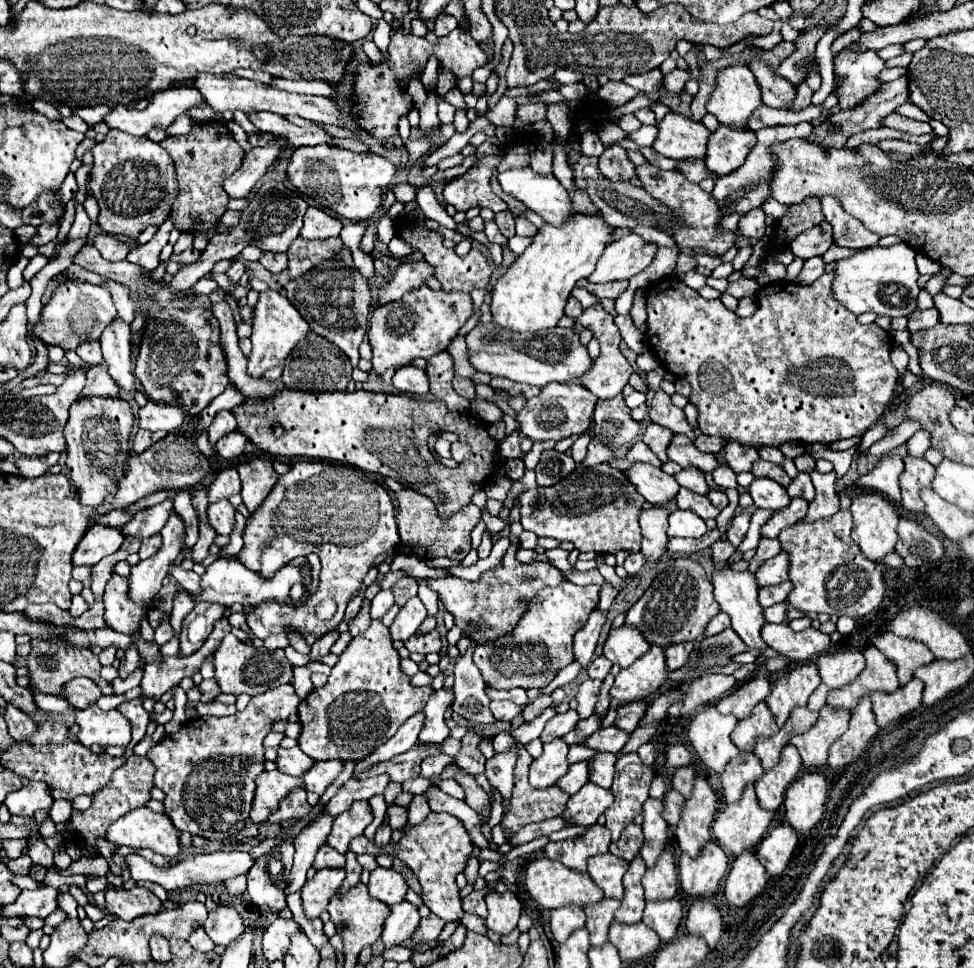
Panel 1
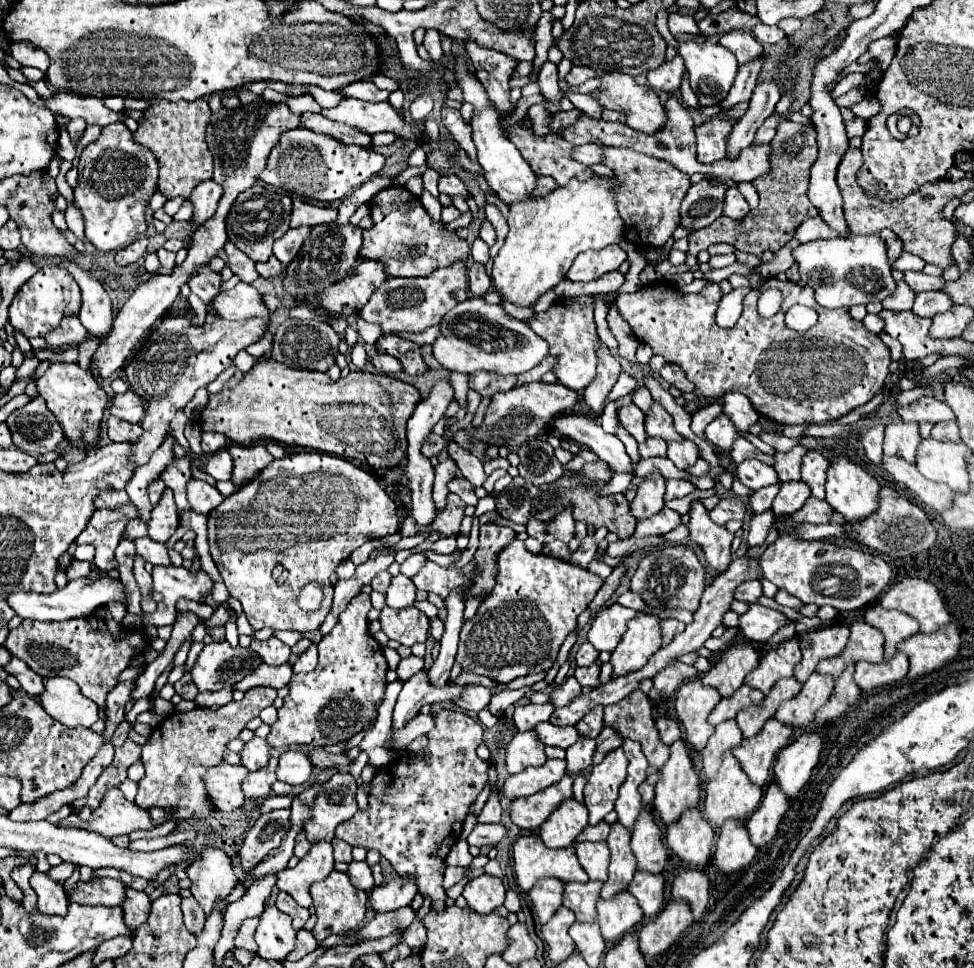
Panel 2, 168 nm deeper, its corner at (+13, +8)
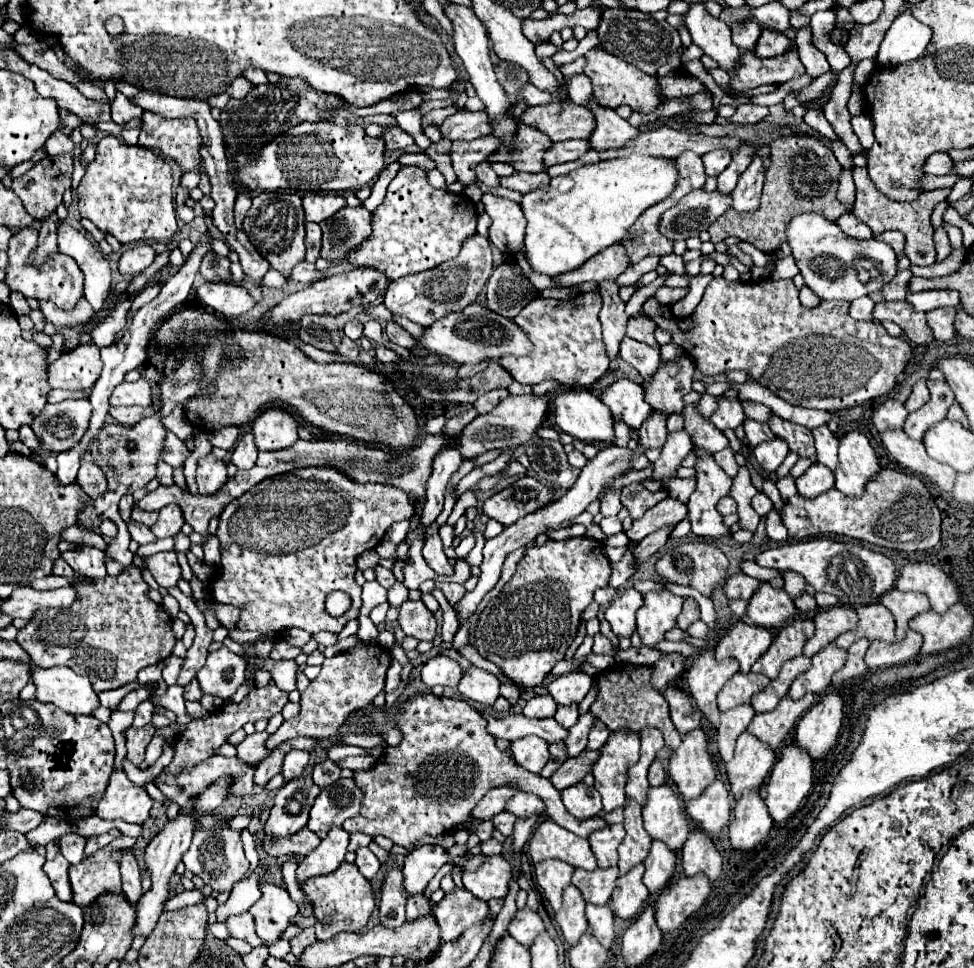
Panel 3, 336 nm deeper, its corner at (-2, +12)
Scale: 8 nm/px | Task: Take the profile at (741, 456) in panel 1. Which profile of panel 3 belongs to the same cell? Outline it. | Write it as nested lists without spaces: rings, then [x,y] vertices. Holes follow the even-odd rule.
[[[721,398],[719,400],[719,410],[711,416],[711,422],[719,428],[719,430],[735,430],[737,426],[743,424],[743,420],[747,418],[743,412],[743,406],[737,398]]]

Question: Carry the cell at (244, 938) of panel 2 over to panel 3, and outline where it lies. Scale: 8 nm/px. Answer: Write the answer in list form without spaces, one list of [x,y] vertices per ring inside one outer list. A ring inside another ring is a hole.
[[[249,912],[241,914],[241,916],[231,916],[227,920],[227,930],[233,938],[241,938],[241,940],[249,942],[251,946],[261,946],[263,944],[263,940],[259,940],[259,936],[255,934],[255,920]]]

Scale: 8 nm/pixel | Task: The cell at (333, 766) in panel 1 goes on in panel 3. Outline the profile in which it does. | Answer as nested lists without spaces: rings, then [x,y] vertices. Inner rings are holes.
[[[291,750],[285,756],[281,774],[285,776],[285,780],[295,780],[295,776],[303,776],[303,772],[307,772],[309,760],[311,760],[309,752],[305,752],[305,750]]]

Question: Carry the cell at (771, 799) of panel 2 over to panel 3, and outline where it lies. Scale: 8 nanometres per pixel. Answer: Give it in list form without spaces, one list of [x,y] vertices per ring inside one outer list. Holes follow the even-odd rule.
[[[789,744],[781,750],[767,784],[767,808],[775,824],[785,822],[797,810],[813,786],[813,762],[805,750]]]

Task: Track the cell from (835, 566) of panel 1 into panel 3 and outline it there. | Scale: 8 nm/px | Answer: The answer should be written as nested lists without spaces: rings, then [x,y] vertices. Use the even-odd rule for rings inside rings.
[[[817,538],[809,542],[791,542],[773,550],[765,550],[755,558],[755,562],[765,568],[797,572],[817,592],[827,592],[827,594],[837,596],[843,606],[873,604],[895,586],[893,578],[897,580],[897,568],[889,556],[867,550],[863,546],[831,542],[827,538]]]

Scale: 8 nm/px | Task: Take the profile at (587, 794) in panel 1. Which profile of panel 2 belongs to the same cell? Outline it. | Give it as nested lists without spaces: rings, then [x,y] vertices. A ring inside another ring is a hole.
[[[564,776],[556,784],[532,796],[514,800],[510,806],[512,822],[524,830],[538,830],[540,824],[548,818],[548,814],[552,814],[552,810],[558,808],[560,800],[572,796],[572,780],[572,776]]]

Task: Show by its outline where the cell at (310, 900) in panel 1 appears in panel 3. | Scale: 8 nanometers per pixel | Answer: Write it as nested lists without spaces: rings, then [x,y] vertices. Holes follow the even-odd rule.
[[[331,828],[327,838],[311,852],[297,868],[297,882],[303,884],[309,878],[335,872],[345,860],[349,834],[343,828]]]

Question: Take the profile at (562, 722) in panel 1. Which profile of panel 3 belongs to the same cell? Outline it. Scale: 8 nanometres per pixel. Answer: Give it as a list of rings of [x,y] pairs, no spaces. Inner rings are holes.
[[[533,696],[527,706],[523,708],[523,716],[527,718],[551,718],[557,712],[557,704],[555,700],[551,700],[551,696]]]

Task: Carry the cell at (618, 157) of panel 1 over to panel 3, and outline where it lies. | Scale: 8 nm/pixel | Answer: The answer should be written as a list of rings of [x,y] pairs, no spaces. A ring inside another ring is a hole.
[[[567,140],[567,142],[555,142],[553,148],[545,154],[545,164],[563,164],[569,160],[577,160],[583,154],[591,150],[589,140]]]

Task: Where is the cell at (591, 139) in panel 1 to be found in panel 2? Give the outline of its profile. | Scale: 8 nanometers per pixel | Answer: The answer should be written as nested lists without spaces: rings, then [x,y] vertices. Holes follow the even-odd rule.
[[[544,62],[540,66],[540,74],[538,74],[538,84],[542,94],[550,100],[550,102],[560,102],[560,86],[558,86],[558,68],[552,62]]]

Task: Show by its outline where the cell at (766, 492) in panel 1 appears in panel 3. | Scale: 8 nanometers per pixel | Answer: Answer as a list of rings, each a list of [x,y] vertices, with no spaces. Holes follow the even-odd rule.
[[[773,438],[769,442],[763,442],[759,444],[755,450],[755,458],[757,462],[761,464],[761,468],[767,472],[767,474],[773,474],[785,460],[785,456],[789,454],[787,450],[787,444],[779,438]]]

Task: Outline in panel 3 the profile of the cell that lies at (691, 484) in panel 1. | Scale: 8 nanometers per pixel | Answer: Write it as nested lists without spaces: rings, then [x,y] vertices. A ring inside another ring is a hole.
[[[685,406],[683,418],[685,418],[685,432],[691,436],[695,448],[705,450],[707,454],[715,454],[727,448],[729,440],[711,422],[701,418],[701,414],[697,412],[697,406]]]

